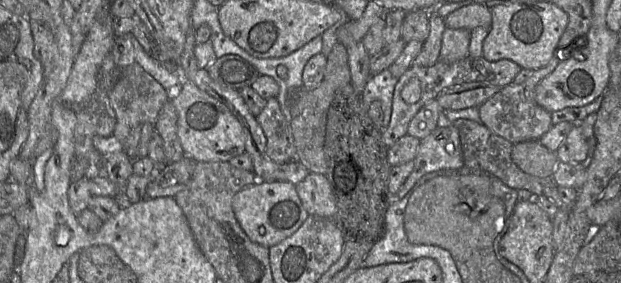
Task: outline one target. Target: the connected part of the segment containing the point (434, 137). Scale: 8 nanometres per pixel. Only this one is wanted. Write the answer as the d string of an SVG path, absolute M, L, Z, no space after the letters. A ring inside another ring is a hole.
M453 125L437 127L427 137L420 140L417 154L413 159L413 169L394 199L401 199L415 182L426 173L441 169L463 167L459 133Z

